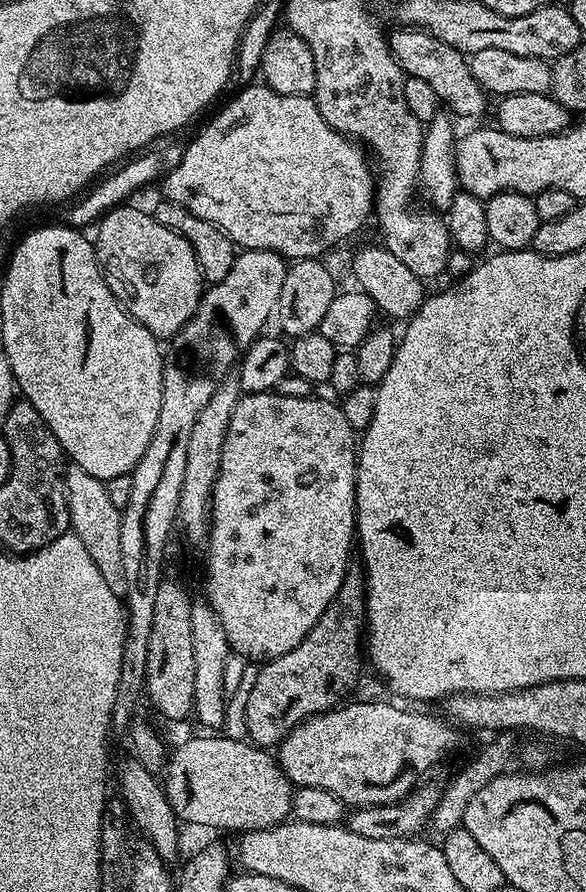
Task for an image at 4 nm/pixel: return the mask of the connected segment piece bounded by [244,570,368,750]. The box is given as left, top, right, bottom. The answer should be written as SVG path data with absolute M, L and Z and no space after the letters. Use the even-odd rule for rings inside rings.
M349 571L344 577L338 594L322 610L322 618L314 622L310 634L294 646L286 654L267 661L264 668L252 680L248 688L248 697L244 700L244 728L247 739L257 748L265 750L275 749L304 720L309 720L319 712L328 712L337 707L345 699L344 695L356 684L356 671L360 668L362 660L362 637L366 632L366 617L368 614L368 598L366 595L366 581L359 571Z

